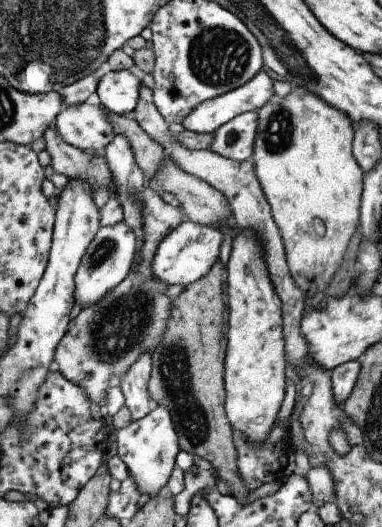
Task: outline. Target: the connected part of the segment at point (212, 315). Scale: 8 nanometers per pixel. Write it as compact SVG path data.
M216 260L210 270L170 302L170 314L166 330L152 350L151 372L147 390L154 405L168 408L179 451L200 456L212 468L216 478L227 484L229 496L237 503L243 502L251 493L236 467L236 450L232 432L224 412L225 391L223 386L223 362L225 358L224 322L222 322L222 280L225 268Z

